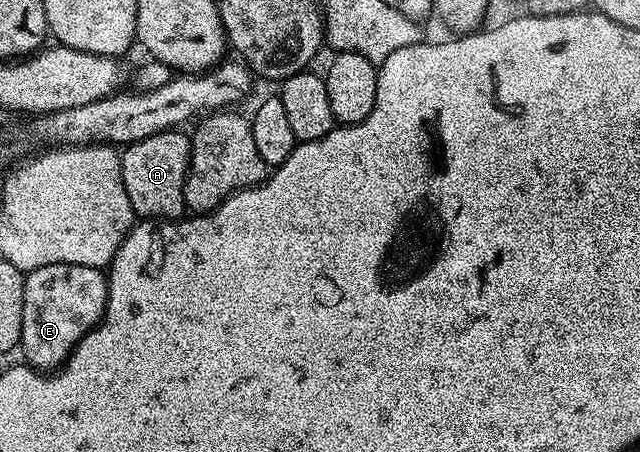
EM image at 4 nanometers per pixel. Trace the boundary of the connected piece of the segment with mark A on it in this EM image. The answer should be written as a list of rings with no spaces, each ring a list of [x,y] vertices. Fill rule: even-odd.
[[[168,129],[120,150],[123,187],[127,187],[127,199],[131,199],[131,207],[138,218],[181,219],[186,216],[183,187],[189,170],[191,137],[188,132],[181,132],[185,131]]]

